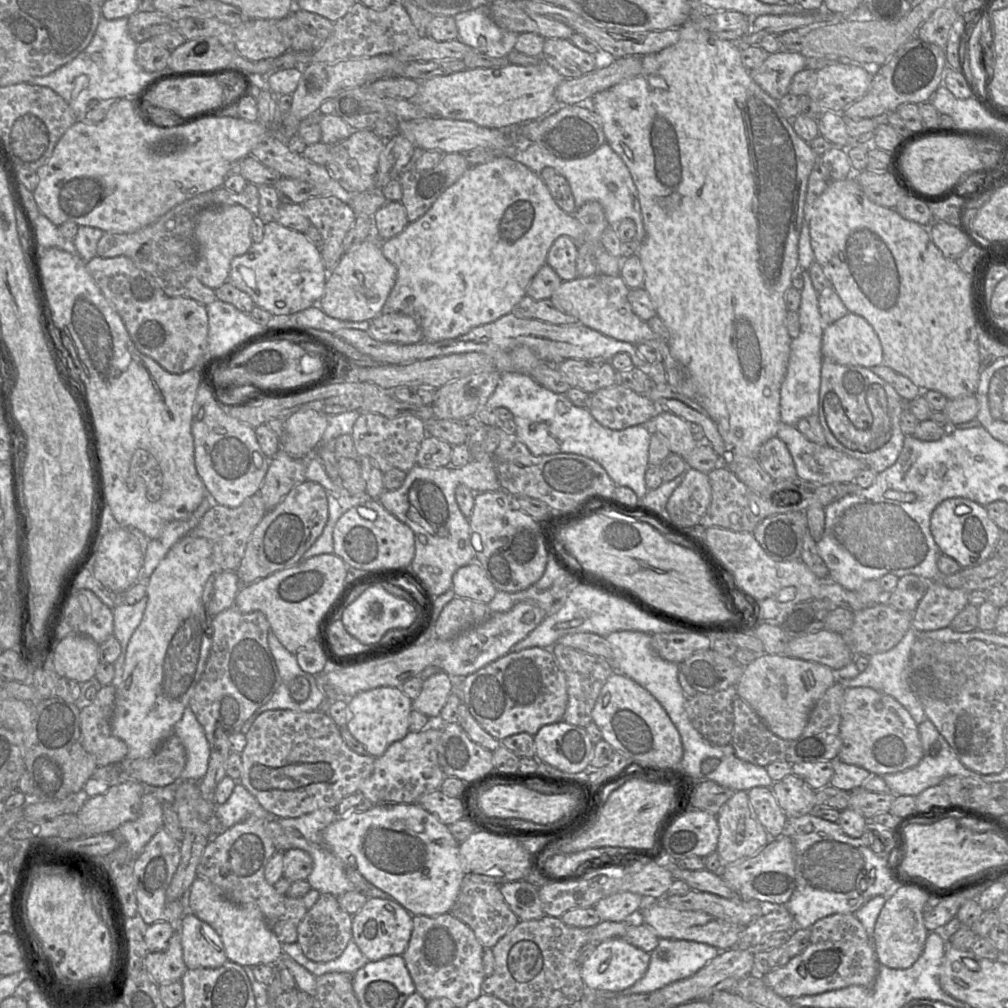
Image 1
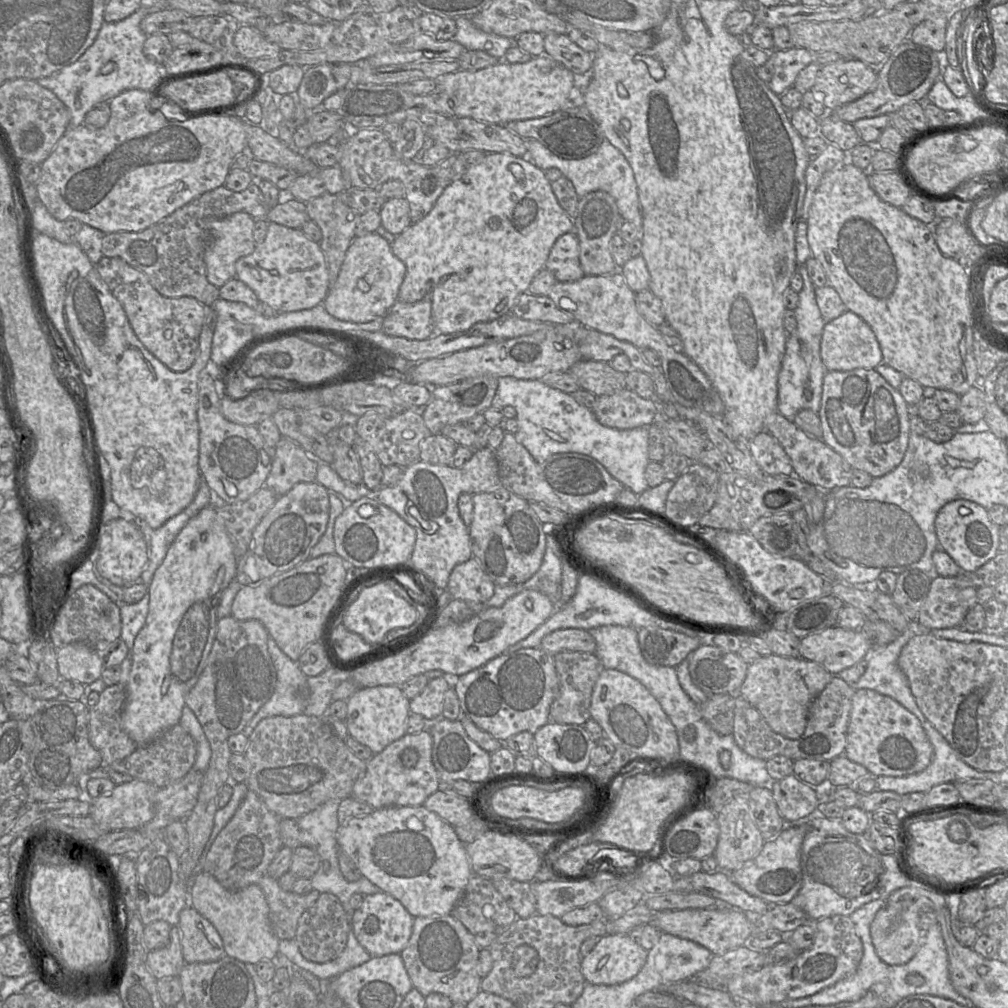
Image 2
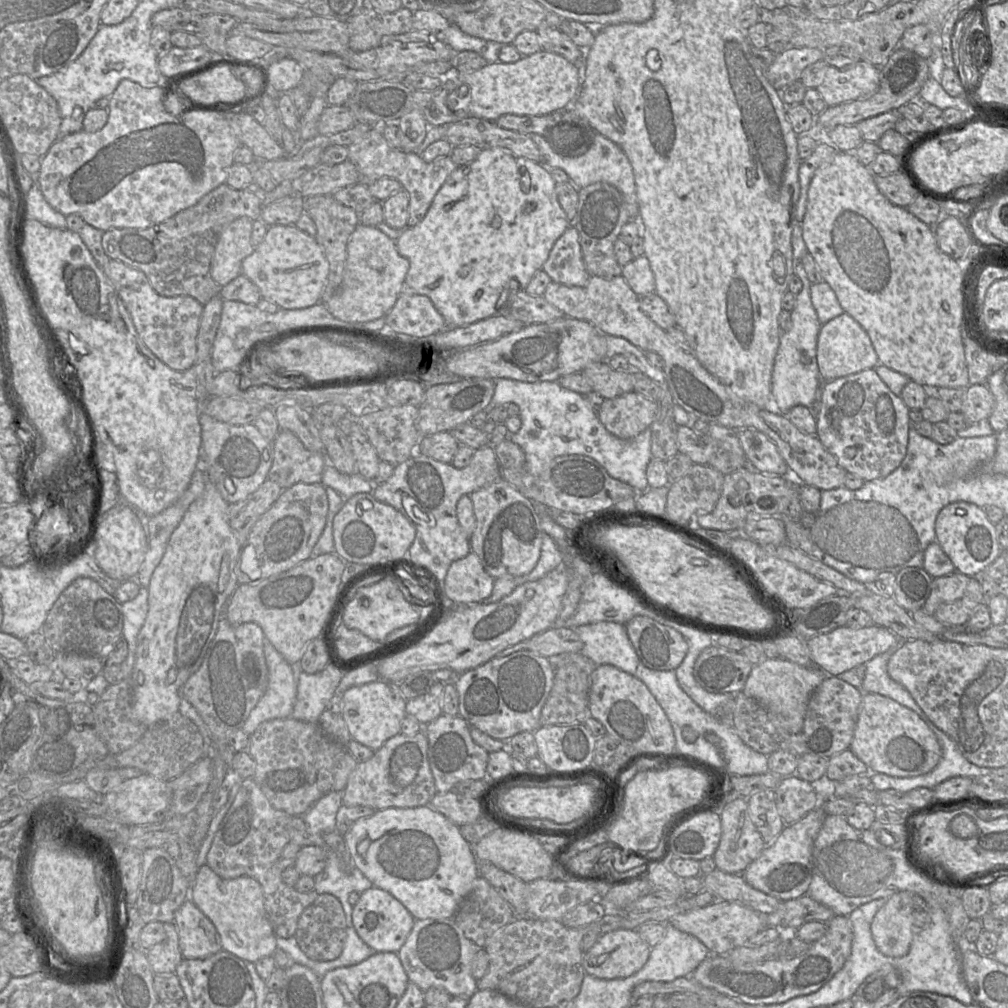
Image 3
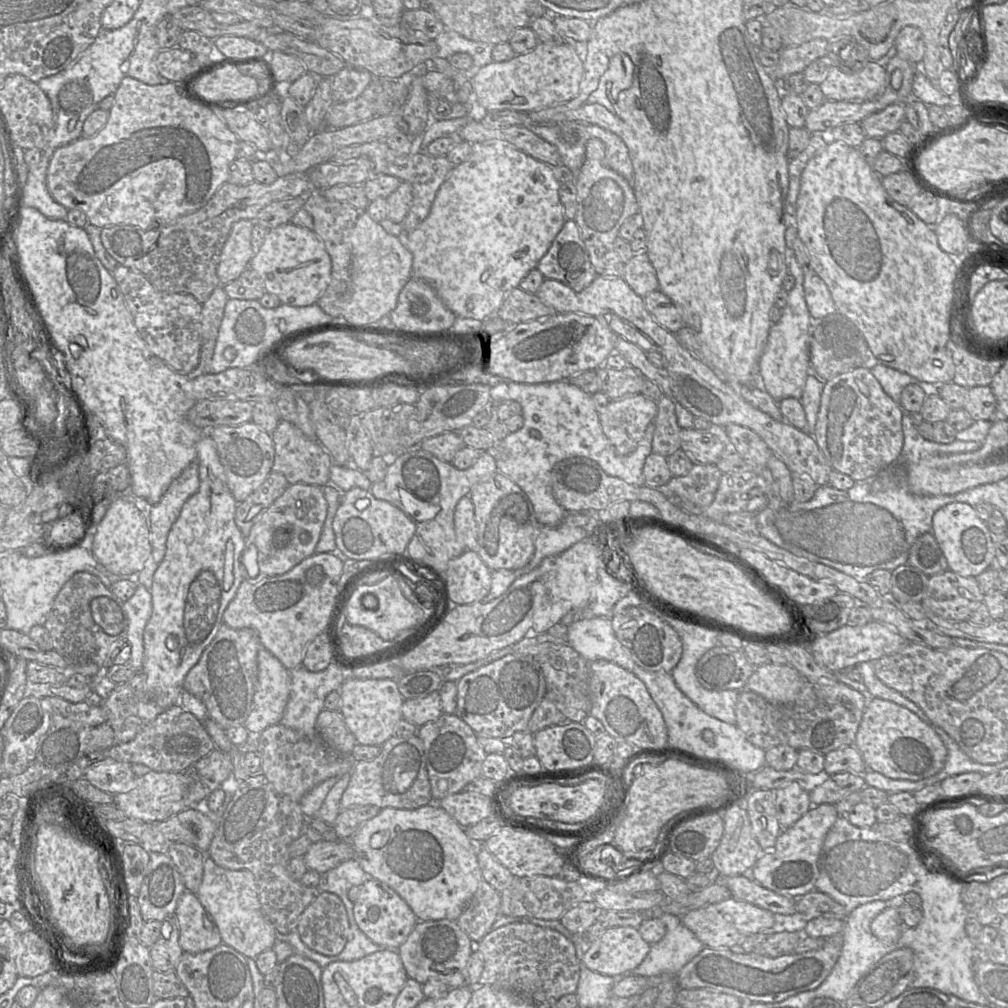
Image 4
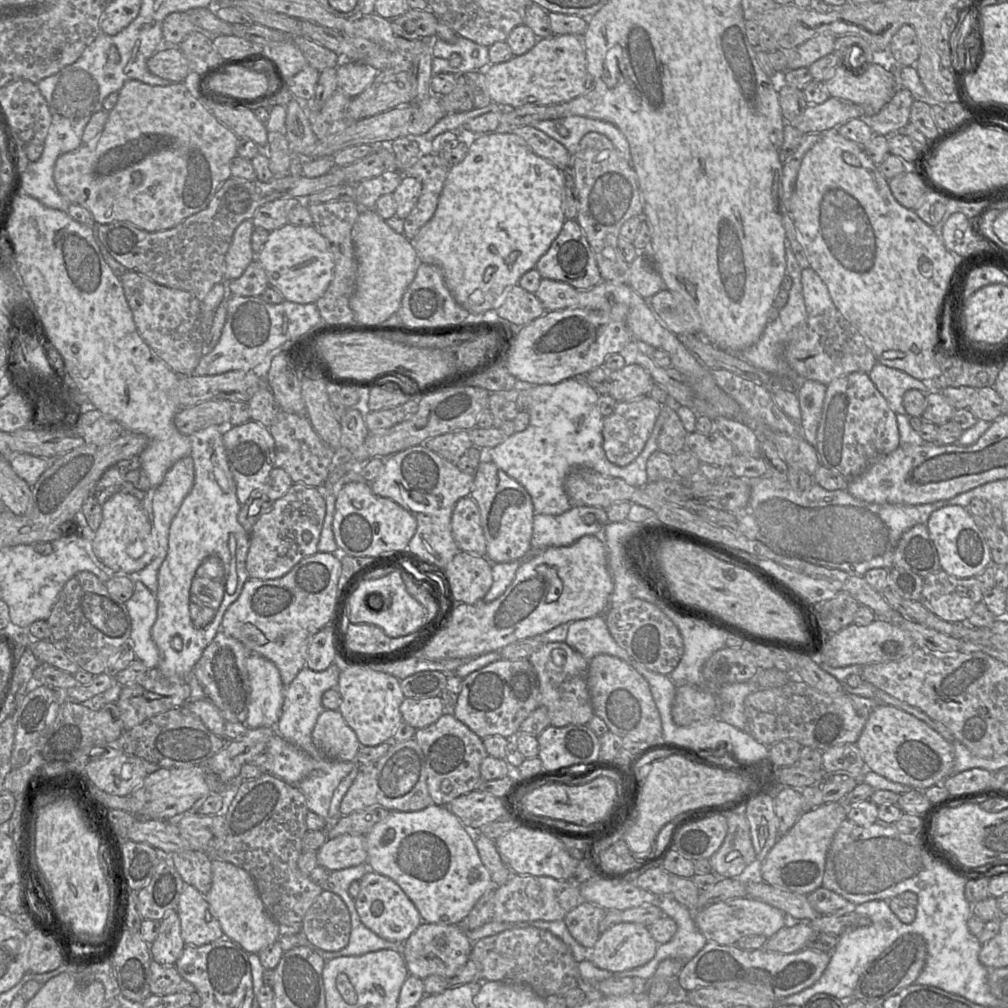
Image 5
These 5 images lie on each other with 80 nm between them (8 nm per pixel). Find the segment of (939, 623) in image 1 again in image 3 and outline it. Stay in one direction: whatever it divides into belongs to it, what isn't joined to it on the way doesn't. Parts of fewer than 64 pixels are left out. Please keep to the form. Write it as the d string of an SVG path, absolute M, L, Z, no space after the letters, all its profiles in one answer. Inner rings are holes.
M958 571L932 579L931 591L923 611L946 627L965 628L965 625L984 596L980 582Z

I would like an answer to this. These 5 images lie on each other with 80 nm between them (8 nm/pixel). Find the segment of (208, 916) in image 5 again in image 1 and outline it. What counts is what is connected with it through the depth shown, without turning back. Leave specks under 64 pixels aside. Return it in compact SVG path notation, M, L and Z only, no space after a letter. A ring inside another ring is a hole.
M187 913L180 922L171 924L174 924L174 932L180 934L187 969L218 968L228 960L216 931L194 914Z

